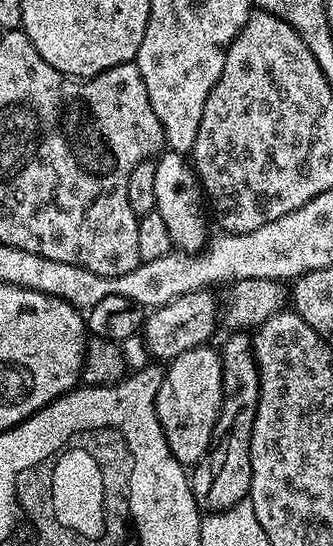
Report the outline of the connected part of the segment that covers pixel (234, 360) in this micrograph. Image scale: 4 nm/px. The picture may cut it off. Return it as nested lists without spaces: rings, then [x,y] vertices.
[[[236,330],[225,342],[224,348],[219,349],[220,361],[224,370],[222,372],[222,392],[224,401],[218,414],[218,422],[214,426],[212,435],[212,447],[209,448],[199,464],[191,469],[190,479],[192,481],[192,493],[201,513],[225,512],[238,502],[249,499],[248,491],[252,481],[250,470],[250,438],[254,430],[254,418],[258,414],[258,398],[260,397],[260,375],[256,369],[256,359],[252,353],[252,336],[247,331]]]

